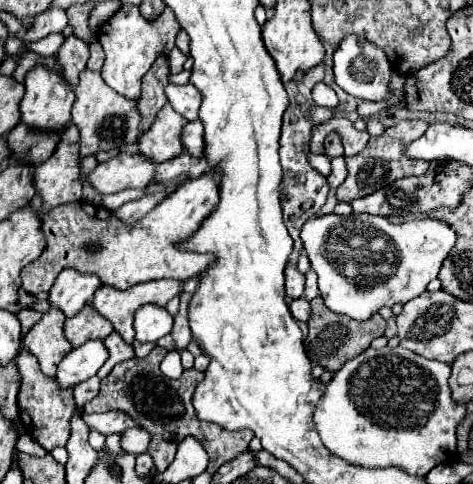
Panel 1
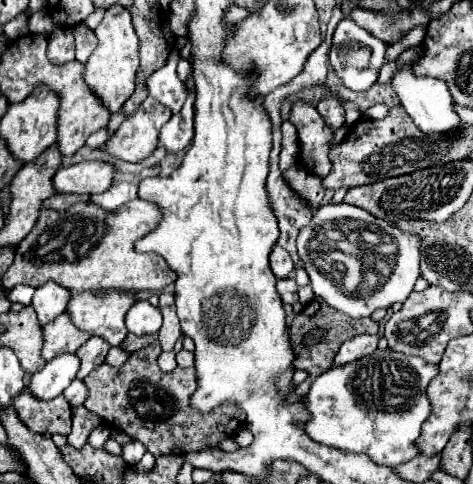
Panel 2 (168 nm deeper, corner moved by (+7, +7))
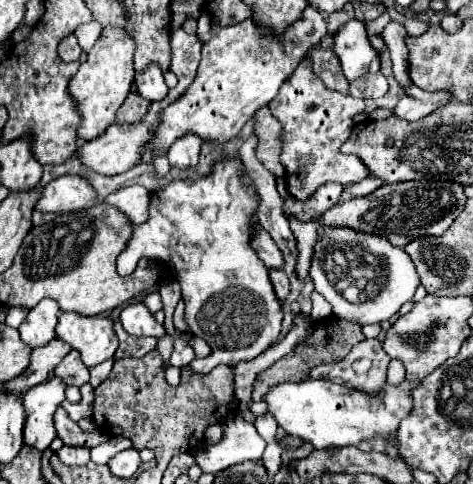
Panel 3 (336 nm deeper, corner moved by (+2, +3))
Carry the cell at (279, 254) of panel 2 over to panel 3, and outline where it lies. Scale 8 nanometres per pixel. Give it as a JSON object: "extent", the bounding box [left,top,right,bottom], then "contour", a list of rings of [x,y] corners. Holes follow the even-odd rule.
{"extent":[251,224,283,268],"contour":[[[255,224],[255,232],[251,236],[251,246],[257,252],[257,256],[265,262],[267,268],[281,268],[283,266],[281,250],[273,242],[273,238],[265,230],[261,230],[259,224]]]}

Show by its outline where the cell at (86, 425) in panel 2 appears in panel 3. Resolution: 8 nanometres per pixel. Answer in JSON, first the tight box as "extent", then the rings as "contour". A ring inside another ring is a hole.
{"extent":[57,446,89,466],"contour":[[[63,446],[57,452],[59,460],[65,466],[85,466],[89,464],[89,450],[87,448],[75,448],[75,446]]]}

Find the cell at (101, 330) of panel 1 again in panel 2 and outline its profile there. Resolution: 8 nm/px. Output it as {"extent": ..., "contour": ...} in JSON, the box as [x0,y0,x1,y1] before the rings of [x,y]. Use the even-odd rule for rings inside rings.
{"extent":[42,314,88,360],"contour":[[[60,314],[56,320],[52,320],[52,324],[44,326],[42,356],[44,360],[52,360],[54,356],[64,352],[76,352],[86,340],[88,334],[80,332],[80,328],[76,328],[72,320],[68,320],[68,314]]]}

